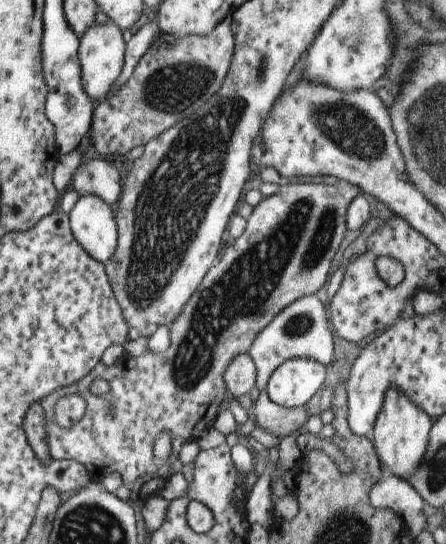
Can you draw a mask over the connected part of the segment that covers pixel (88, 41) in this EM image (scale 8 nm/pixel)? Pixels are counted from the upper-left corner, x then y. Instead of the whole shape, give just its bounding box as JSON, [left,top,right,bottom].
[77,21,124,99]

